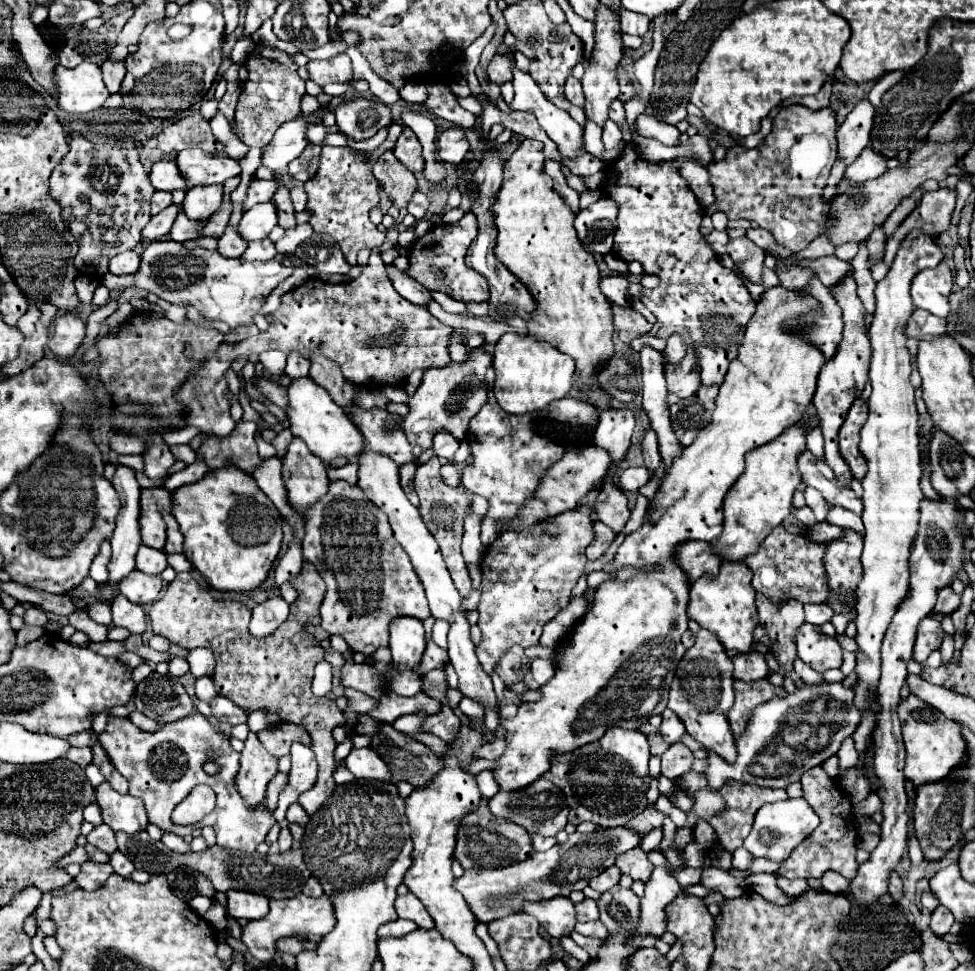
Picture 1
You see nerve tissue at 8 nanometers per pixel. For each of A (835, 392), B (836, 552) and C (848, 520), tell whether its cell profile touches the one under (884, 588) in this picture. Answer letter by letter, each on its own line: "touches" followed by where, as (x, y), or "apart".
A: touches (869, 355)
B: touches (861, 564)
C: touches (863, 526)

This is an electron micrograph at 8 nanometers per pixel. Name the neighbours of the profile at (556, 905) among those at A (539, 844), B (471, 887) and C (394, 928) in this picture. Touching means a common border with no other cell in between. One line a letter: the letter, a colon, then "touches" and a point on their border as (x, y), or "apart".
A: apart
B: touches (542, 900)
C: apart

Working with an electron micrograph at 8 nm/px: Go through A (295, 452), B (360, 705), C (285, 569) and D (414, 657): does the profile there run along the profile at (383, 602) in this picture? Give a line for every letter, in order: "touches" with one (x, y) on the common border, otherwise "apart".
A: touches (319, 498)
B: apart
C: touches (301, 550)
D: touches (399, 616)

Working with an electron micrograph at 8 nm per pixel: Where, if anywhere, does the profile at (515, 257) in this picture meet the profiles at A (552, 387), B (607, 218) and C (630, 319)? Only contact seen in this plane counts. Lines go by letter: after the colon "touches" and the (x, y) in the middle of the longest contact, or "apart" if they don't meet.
A: touches (558, 350)
B: touches (578, 237)
C: touches (613, 317)

